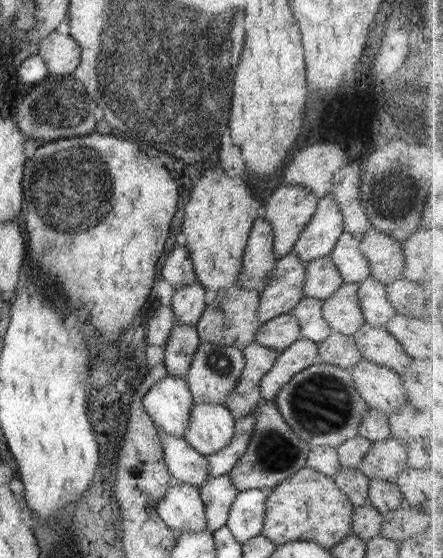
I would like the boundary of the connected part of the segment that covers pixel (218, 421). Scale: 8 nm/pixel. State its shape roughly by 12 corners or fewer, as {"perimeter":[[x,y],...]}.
{"perimeter":[[194,402],[184,438],[201,455],[233,440],[223,404]]}

